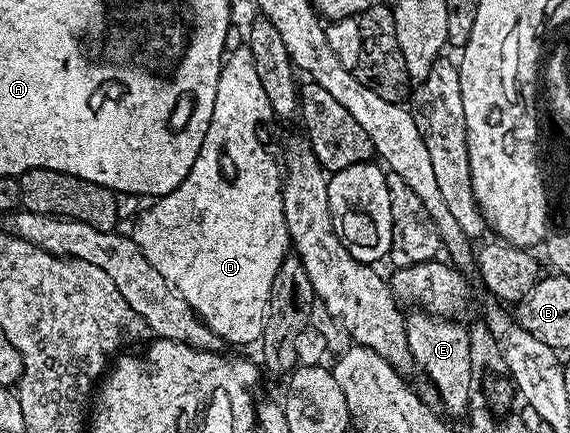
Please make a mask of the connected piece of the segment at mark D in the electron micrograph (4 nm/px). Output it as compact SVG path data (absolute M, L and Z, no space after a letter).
M241 44L228 51L227 57L222 61L221 71L219 72L219 84L215 88L215 108L209 117L209 123L205 129L203 136L203 148L199 148L199 156L195 156L195 164L191 168L191 172L187 172L187 180L183 180L183 184L179 184L179 188L175 188L169 194L150 201L149 207L142 212L137 218L131 230L131 237L135 244L139 246L143 256L147 258L147 263L159 272L163 279L167 280L167 284L173 286L183 300L191 306L209 326L212 332L218 335L226 343L234 342L237 346L249 346L260 343L261 333L264 330L265 314L268 312L268 298L271 296L271 286L274 283L275 274L279 270L279 266L283 264L286 255L290 253L291 243L289 241L289 233L287 232L287 220L283 216L283 196L281 195L281 183L283 181L283 166L271 151L265 147L265 142L261 139L261 129L265 126L268 118L274 117L271 104L267 100L267 92L263 92L263 84L259 80L259 75L255 72L255 60L251 60L251 52L248 45Z

